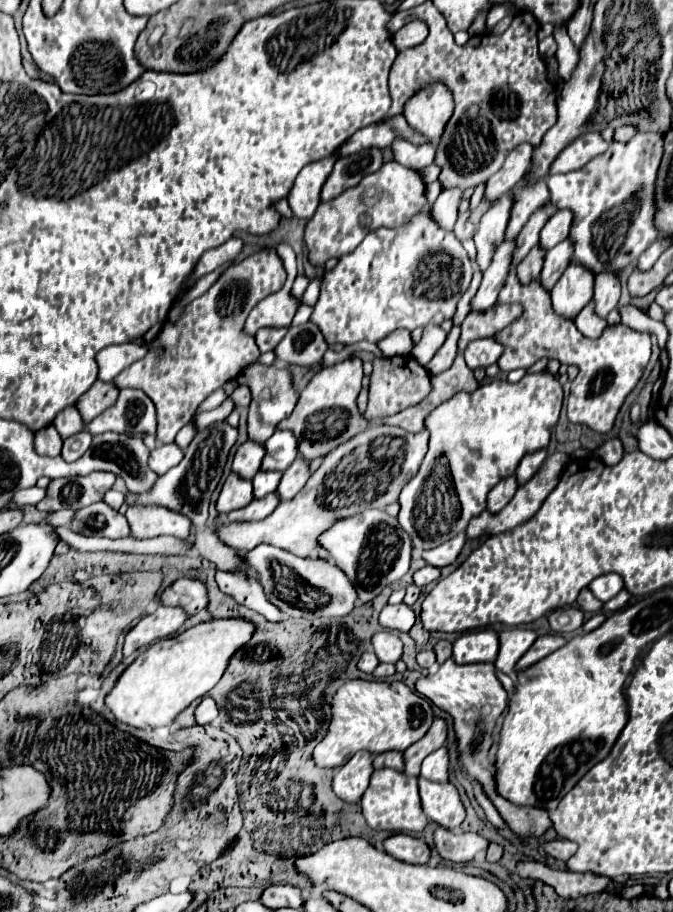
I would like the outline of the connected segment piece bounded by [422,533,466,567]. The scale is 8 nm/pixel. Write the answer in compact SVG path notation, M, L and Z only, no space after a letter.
M460 533L460 535L456 535L454 539L450 539L450 541L442 543L440 547L434 547L434 549L424 551L424 553L422 553L422 557L424 557L424 561L426 561L426 563L430 563L430 565L434 565L434 567L450 565L450 563L454 563L454 561L456 561L458 553L462 551L464 541L466 541L466 535L464 535L464 533Z

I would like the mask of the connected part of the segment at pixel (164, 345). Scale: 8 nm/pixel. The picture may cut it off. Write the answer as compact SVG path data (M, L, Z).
M262 249L236 265L230 265L202 297L184 307L184 313L176 323L166 321L160 335L148 345L144 359L116 375L116 387L142 389L152 401L156 401L160 443L174 441L176 433L190 423L198 405L226 383L226 375L236 377L240 369L258 361L260 352L273 351L284 338L288 328L264 327L257 331L255 338L243 332L252 307L260 299L280 291L284 281L286 271L274 249Z

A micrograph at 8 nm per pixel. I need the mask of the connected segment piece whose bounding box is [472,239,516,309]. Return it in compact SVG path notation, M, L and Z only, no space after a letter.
M504 241L496 253L494 253L494 259L490 263L490 267L484 271L484 277L482 277L482 283L480 283L480 289L476 293L476 297L472 299L472 309L488 309L496 303L498 299L498 293L510 273L510 267L512 267L512 255L514 255L514 249L516 249L516 241Z

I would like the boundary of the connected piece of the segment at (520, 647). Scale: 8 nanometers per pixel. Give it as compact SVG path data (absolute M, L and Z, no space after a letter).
M506 629L500 633L500 651L494 661L496 669L514 679L516 661L530 649L536 641L536 633L530 629Z

